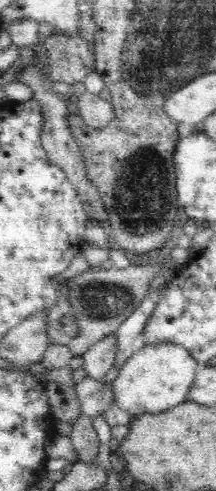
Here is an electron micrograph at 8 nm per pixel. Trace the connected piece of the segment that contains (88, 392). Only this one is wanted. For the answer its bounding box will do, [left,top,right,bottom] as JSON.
[74,377,114,417]

